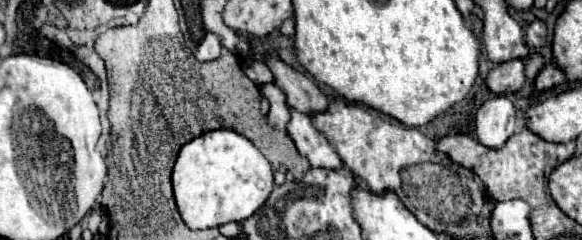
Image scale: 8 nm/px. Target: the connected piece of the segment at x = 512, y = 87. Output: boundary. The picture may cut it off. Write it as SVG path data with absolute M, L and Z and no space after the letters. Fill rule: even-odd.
M507 60L507 62L493 66L487 74L487 80L485 80L487 88L499 96L513 94L513 92L521 90L523 82L525 82L525 74L523 74L521 60ZM517 82L519 82L519 86L517 86Z

